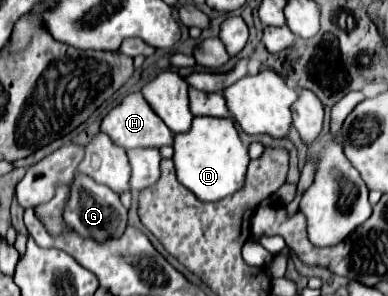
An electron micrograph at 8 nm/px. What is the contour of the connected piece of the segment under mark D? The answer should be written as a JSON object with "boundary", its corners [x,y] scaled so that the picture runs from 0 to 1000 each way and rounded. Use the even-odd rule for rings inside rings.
{"boundary":[[[505,395],[495,443],[448,463],[448,557],[459,611],[515,679],[562,679],[629,632],[644,530],[598,402]]]}

